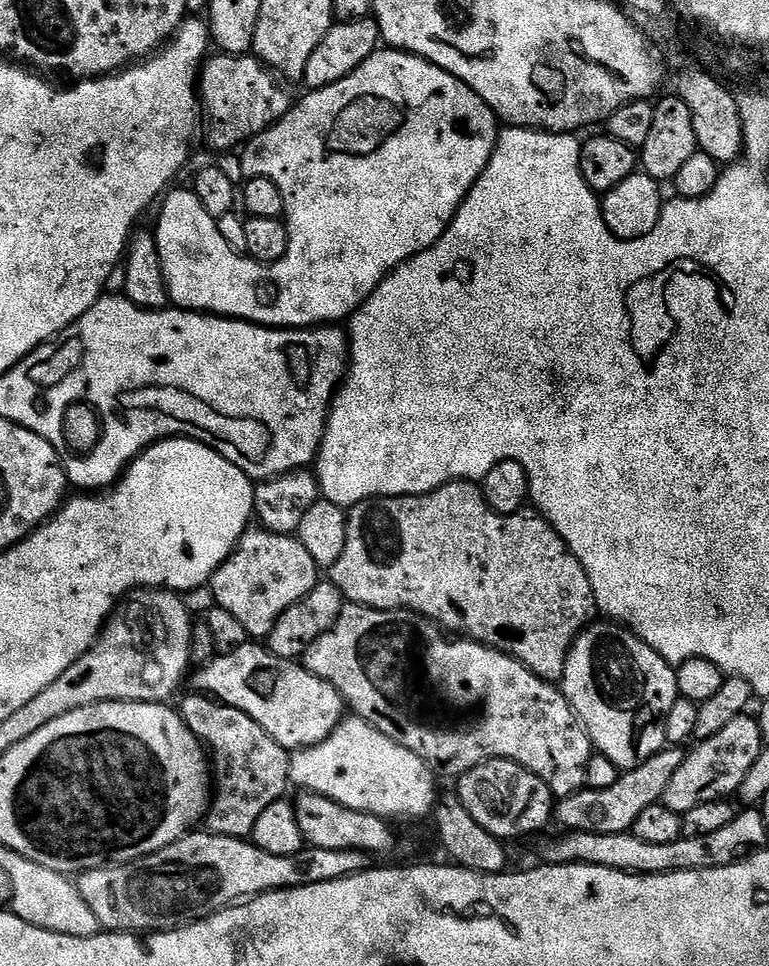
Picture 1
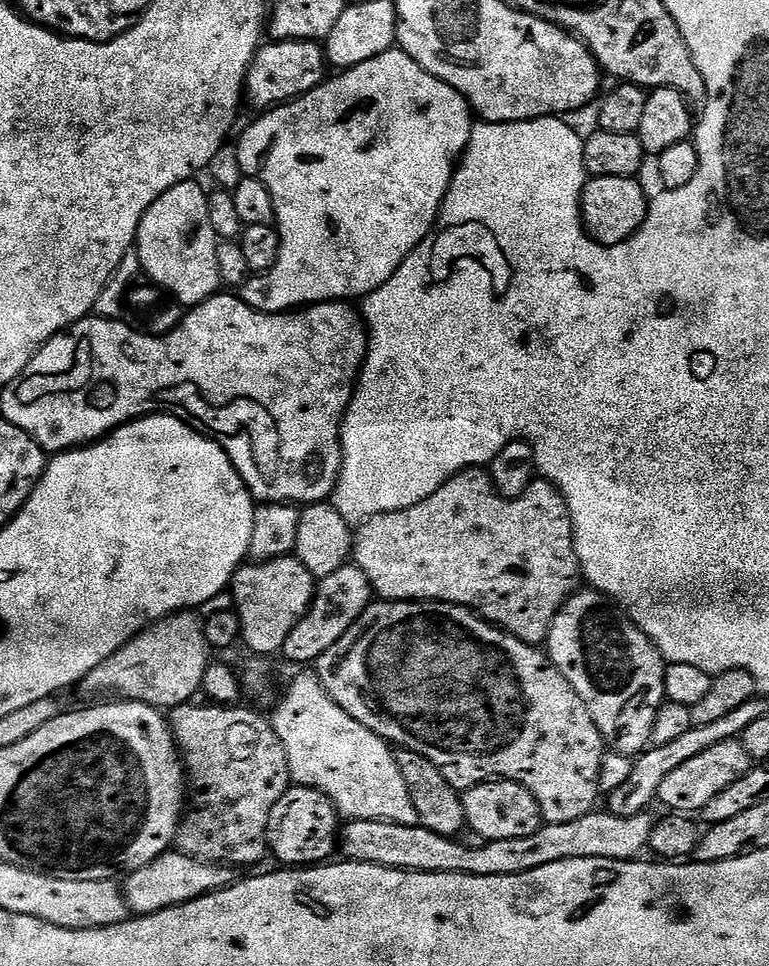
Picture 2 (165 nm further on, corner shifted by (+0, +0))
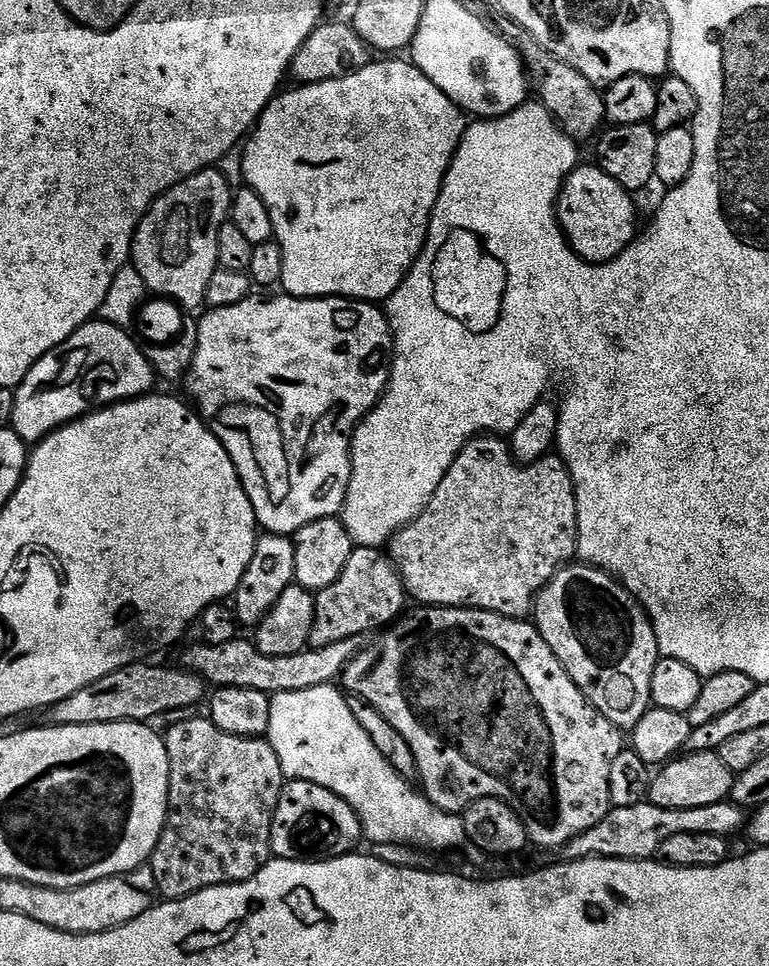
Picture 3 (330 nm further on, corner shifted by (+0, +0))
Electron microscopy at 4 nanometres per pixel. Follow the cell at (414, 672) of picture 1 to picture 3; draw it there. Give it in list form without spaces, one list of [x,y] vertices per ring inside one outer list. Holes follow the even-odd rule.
[[[416,606],[413,609],[413,612],[405,611],[399,620],[383,629],[375,637],[377,640],[373,644],[371,641],[361,648],[360,653],[345,666],[342,684],[351,695],[370,702],[370,706],[374,706],[374,710],[378,710],[378,714],[382,714],[382,718],[386,718],[386,722],[390,722],[390,726],[394,726],[394,730],[398,730],[398,734],[406,738],[414,754],[419,783],[424,783],[422,791],[428,800],[442,810],[460,814],[475,800],[498,798],[522,817],[529,841],[540,848],[563,850],[574,838],[578,838],[578,834],[586,834],[586,830],[598,826],[598,822],[602,822],[602,818],[606,818],[606,814],[613,809],[610,802],[610,766],[614,763],[614,758],[625,751],[626,736],[614,726],[614,722],[610,722],[610,718],[602,715],[588,701],[582,690],[578,690],[570,674],[566,674],[562,662],[558,662],[554,650],[550,650],[550,646],[536,629],[535,623],[524,618],[499,616],[481,608]]]

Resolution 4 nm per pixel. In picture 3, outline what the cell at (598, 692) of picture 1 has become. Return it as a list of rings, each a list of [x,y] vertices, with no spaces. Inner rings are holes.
[[[569,563],[556,573],[556,577],[537,596],[534,623],[550,650],[554,650],[558,662],[562,662],[566,674],[570,674],[570,678],[578,686],[578,690],[582,690],[588,701],[602,715],[610,718],[616,728],[631,730],[638,718],[648,712],[652,704],[650,678],[654,678],[654,666],[662,658],[660,647],[644,607],[616,577],[592,567],[591,564]]]

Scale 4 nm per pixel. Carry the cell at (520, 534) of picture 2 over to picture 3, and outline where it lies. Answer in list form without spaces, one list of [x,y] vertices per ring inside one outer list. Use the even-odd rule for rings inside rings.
[[[481,434],[473,436],[472,441],[454,458],[450,470],[446,470],[446,478],[442,478],[442,482],[438,482],[438,490],[434,490],[434,498],[425,506],[422,514],[415,516],[405,528],[396,531],[396,535],[390,541],[390,555],[397,570],[400,571],[405,593],[411,599],[413,596],[417,605],[438,608],[481,608],[499,616],[524,618],[533,611],[536,598],[542,589],[556,577],[556,573],[561,568],[577,555],[577,542],[576,491],[572,485],[568,468],[559,455],[543,456],[541,460],[533,464],[517,464],[507,439],[496,434]]]

